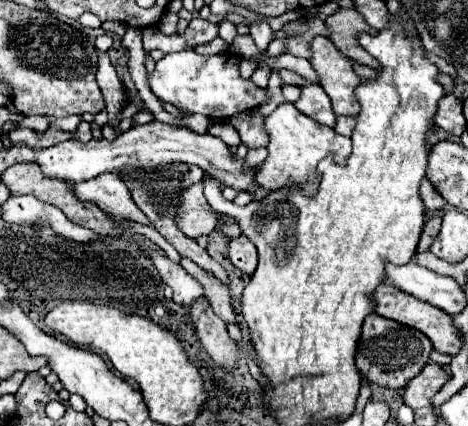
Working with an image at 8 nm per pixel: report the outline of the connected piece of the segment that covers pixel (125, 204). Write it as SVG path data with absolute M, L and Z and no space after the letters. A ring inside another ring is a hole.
M105 172L93 180L71 184L71 186L73 186L79 200L93 202L103 212L109 212L109 214L115 214L121 218L129 218L139 224L149 224L147 216L143 216L143 212L131 200L131 196L127 194L125 182L117 174Z

